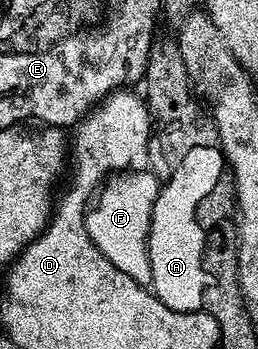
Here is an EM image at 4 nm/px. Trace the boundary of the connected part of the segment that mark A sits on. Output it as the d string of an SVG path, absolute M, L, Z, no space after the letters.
M217 147L192 148L174 170L171 178L163 183L160 194L151 212L151 224L148 228L148 261L151 264L151 287L160 302L172 311L194 311L201 309L202 294L205 288L203 272L203 252L205 236L197 221L197 206L217 187L221 174L226 169L223 151Z

